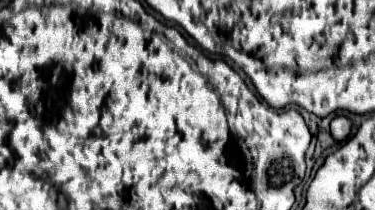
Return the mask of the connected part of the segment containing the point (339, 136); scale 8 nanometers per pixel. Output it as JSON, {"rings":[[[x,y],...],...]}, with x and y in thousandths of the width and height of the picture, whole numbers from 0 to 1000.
{"rings":[[[896,552],[885,581],[880,581],[880,638],[896,676],[912,676],[928,657],[933,638],[933,571],[923,552]]]}

